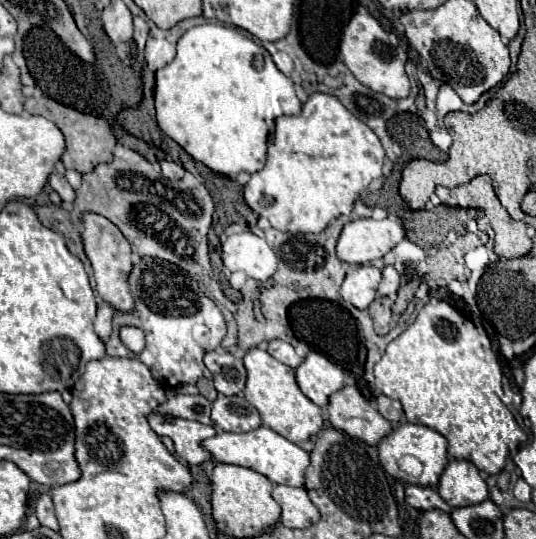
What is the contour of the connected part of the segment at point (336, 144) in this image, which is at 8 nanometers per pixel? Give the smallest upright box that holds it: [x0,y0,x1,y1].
[245,93,385,233]

